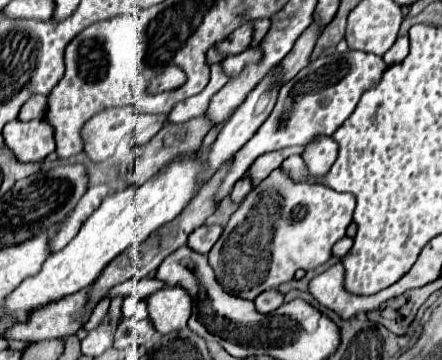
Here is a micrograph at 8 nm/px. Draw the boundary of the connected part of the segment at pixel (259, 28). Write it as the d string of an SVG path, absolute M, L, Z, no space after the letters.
M263 18L254 21L253 23L254 34L250 48L259 44L262 38L264 38L269 27L270 27L269 19Z

